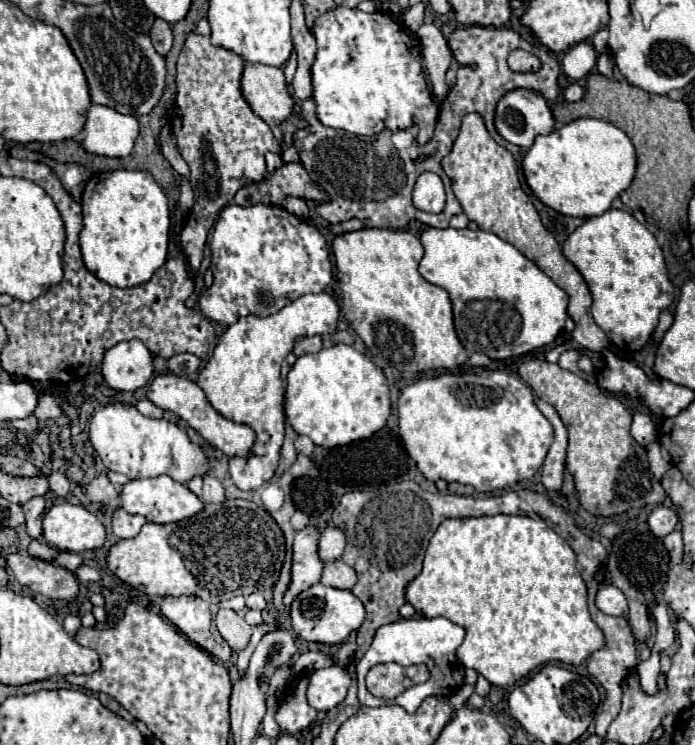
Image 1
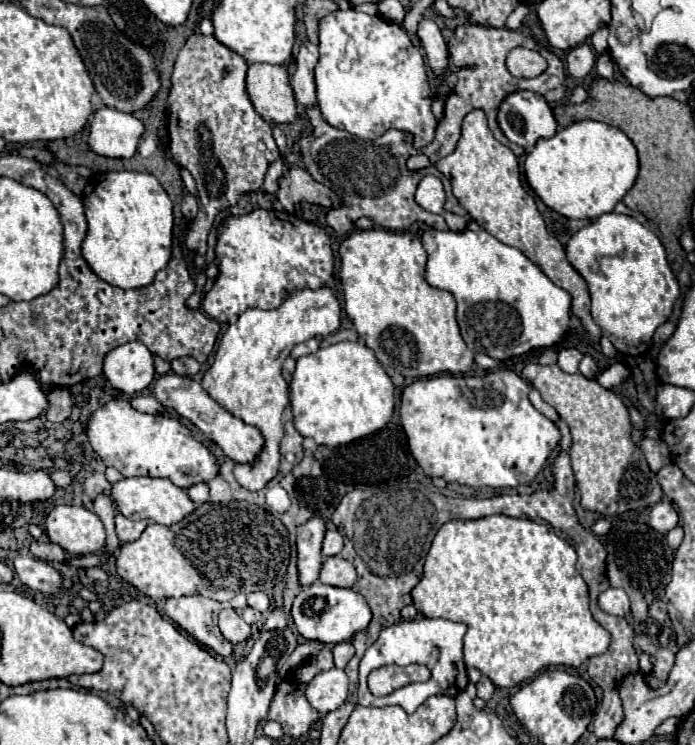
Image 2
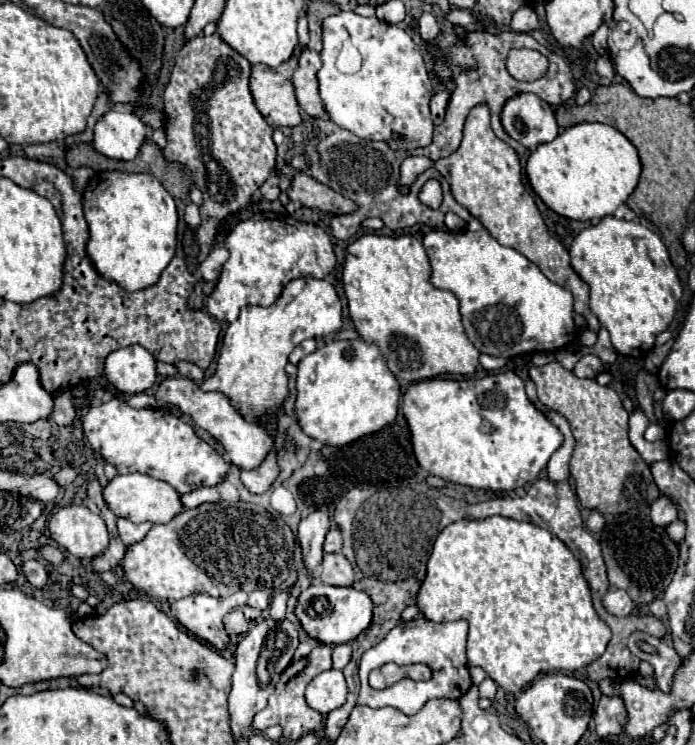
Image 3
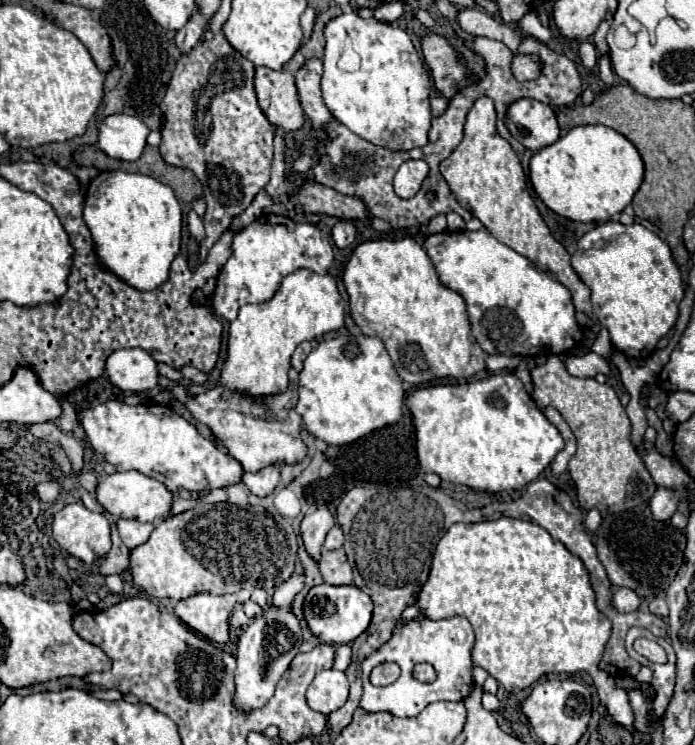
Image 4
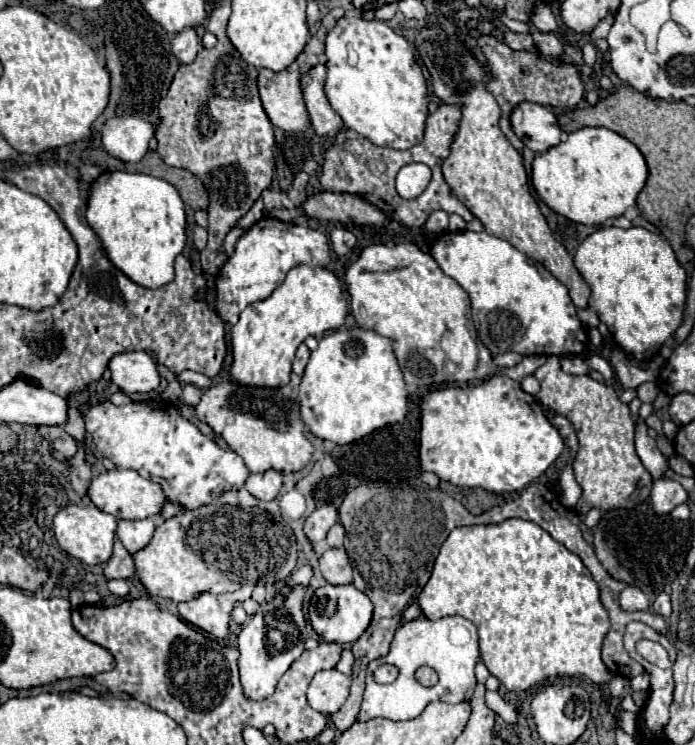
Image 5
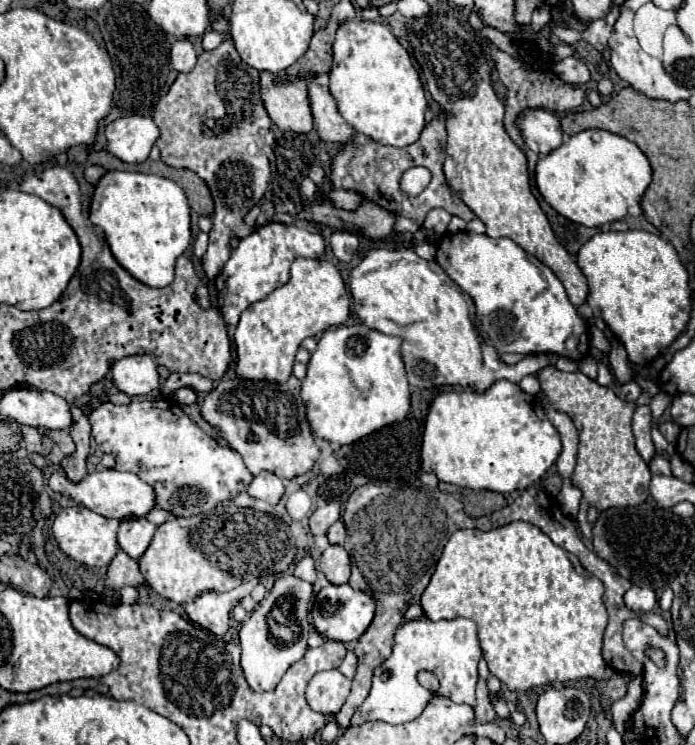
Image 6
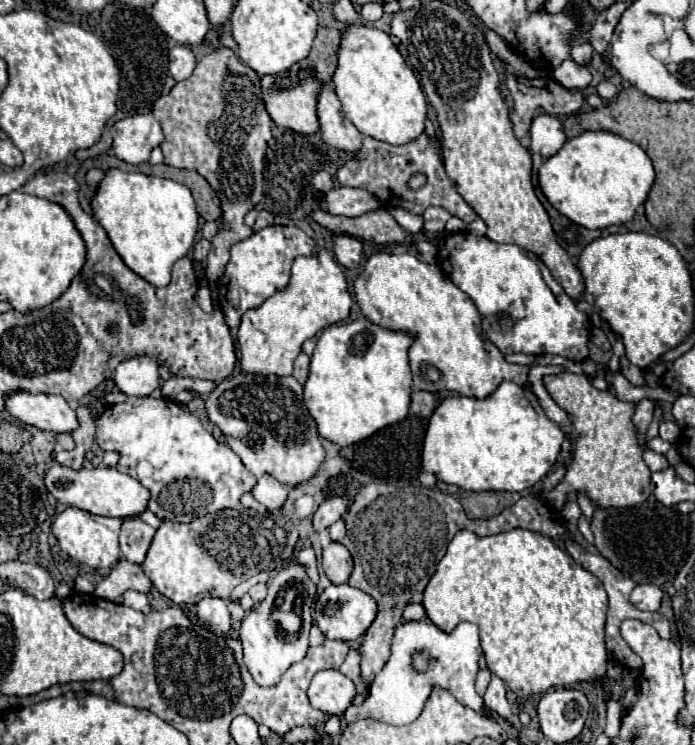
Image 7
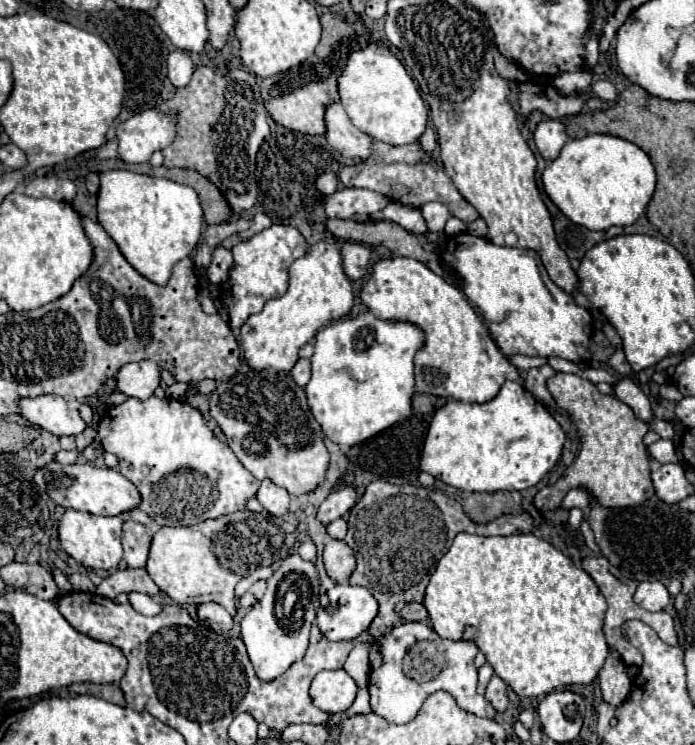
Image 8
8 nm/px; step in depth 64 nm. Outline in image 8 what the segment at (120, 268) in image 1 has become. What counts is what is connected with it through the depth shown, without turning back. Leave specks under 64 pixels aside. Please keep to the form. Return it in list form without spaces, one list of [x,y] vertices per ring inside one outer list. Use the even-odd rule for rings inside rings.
[[[114,170],[100,174],[98,190],[98,222],[118,244],[124,258],[150,282],[164,286],[176,262],[188,258],[198,246],[204,212],[198,194],[184,184]]]

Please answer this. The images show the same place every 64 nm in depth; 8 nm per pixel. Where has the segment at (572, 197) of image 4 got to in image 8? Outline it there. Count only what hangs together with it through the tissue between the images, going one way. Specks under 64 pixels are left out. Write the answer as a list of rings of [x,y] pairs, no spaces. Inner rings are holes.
[[[590,134],[580,140],[570,140],[560,156],[552,160],[544,174],[542,174],[544,190],[552,198],[552,202],[576,224],[588,228],[588,230],[608,230],[610,226],[630,226],[634,224],[650,204],[650,198],[656,188],[656,172],[646,156],[644,150],[640,150],[636,144],[608,134]]]

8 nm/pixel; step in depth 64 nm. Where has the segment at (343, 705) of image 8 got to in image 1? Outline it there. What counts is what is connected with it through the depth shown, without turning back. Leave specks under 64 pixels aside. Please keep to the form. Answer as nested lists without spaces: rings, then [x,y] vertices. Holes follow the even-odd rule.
[[[328,666],[322,670],[314,670],[310,674],[308,684],[308,704],[314,706],[318,712],[328,712],[344,702],[346,692],[350,686],[350,676],[340,666]]]

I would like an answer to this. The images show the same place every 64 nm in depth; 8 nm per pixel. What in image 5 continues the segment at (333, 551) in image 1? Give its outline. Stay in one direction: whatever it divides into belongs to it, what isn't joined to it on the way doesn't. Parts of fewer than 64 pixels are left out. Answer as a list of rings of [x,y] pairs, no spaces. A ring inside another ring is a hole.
[[[340,522],[334,524],[334,526],[328,530],[326,542],[328,542],[328,546],[332,546],[332,548],[340,548],[340,546],[342,546],[342,542],[344,542],[344,526],[342,526]]]

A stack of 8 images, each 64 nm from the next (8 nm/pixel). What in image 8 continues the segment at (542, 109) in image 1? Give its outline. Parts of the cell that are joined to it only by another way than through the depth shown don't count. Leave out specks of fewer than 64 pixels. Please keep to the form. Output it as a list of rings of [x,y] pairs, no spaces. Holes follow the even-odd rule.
[[[544,120],[534,130],[534,142],[544,160],[556,160],[562,146],[568,142],[566,128],[560,120]]]

